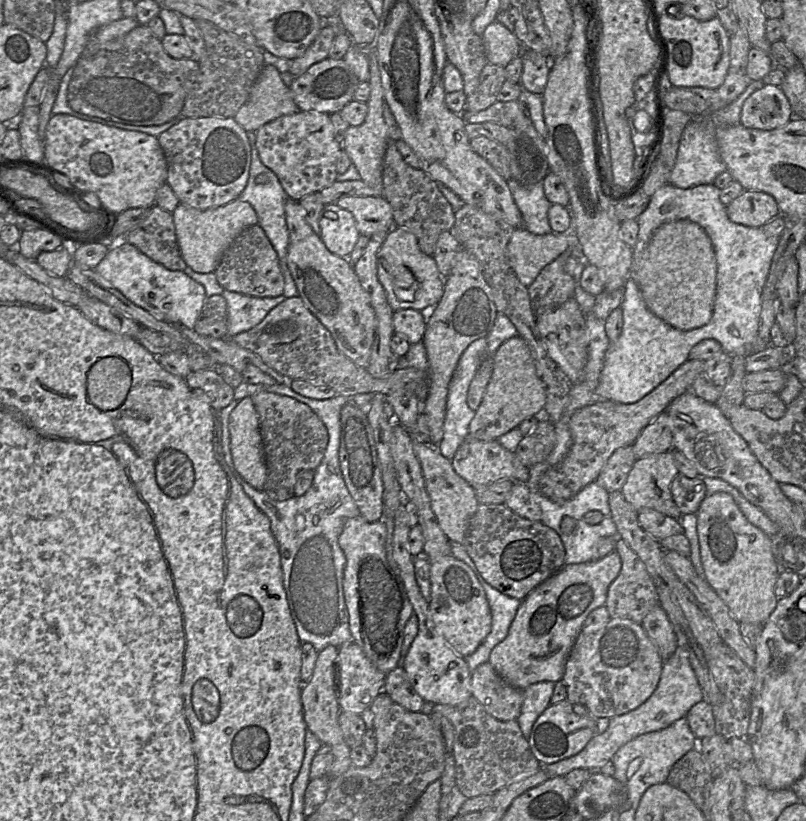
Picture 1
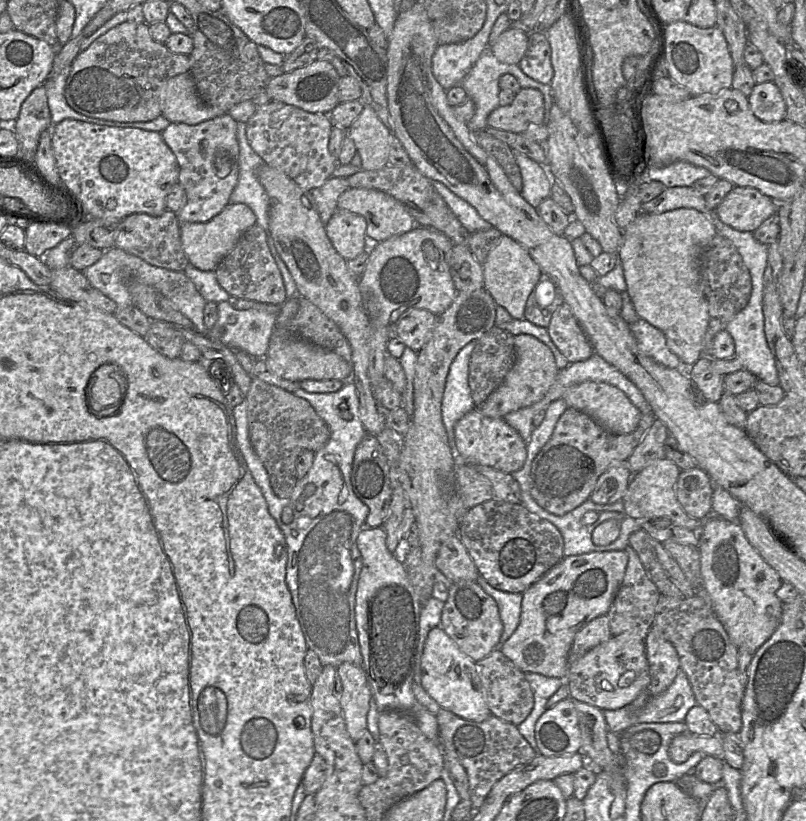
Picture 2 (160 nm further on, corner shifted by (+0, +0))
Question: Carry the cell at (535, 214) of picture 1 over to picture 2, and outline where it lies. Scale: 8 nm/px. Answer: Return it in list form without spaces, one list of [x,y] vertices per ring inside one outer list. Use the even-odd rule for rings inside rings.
[[[513,150],[520,168],[523,188],[521,196],[534,208],[550,197],[553,179],[546,167],[532,160],[525,154]]]

